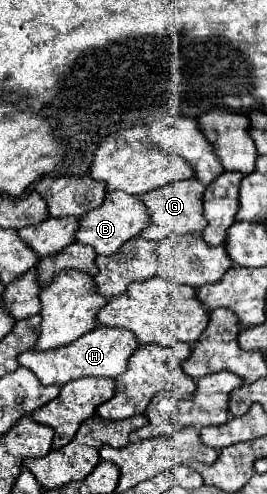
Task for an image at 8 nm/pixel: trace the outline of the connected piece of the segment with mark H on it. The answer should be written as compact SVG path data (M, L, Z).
M95 327L87 335L79 337L77 341L57 347L51 351L25 351L19 355L19 365L27 367L37 375L37 379L43 385L65 385L69 381L81 379L81 377L117 377L127 369L127 359L133 355L133 351L139 347L135 335L127 329L109 329L109 327Z

